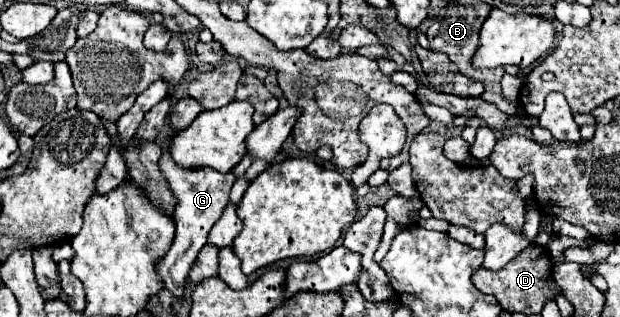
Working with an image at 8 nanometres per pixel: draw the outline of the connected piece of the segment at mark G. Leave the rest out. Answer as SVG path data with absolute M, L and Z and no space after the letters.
M170 139L166 141L166 145L162 149L164 153L162 153L160 169L162 169L164 177L170 183L170 189L174 191L174 197L178 199L178 205L174 209L176 237L174 237L174 243L168 249L166 257L162 257L162 261L158 261L156 271L158 271L160 279L162 279L162 285L176 299L182 301L188 271L190 271L194 259L198 257L200 249L206 245L212 225L220 219L224 207L228 205L228 195L230 195L230 189L234 185L234 175L232 173L214 173L212 169L178 169L178 165L174 165L174 161L170 161L168 145L170 145Z

